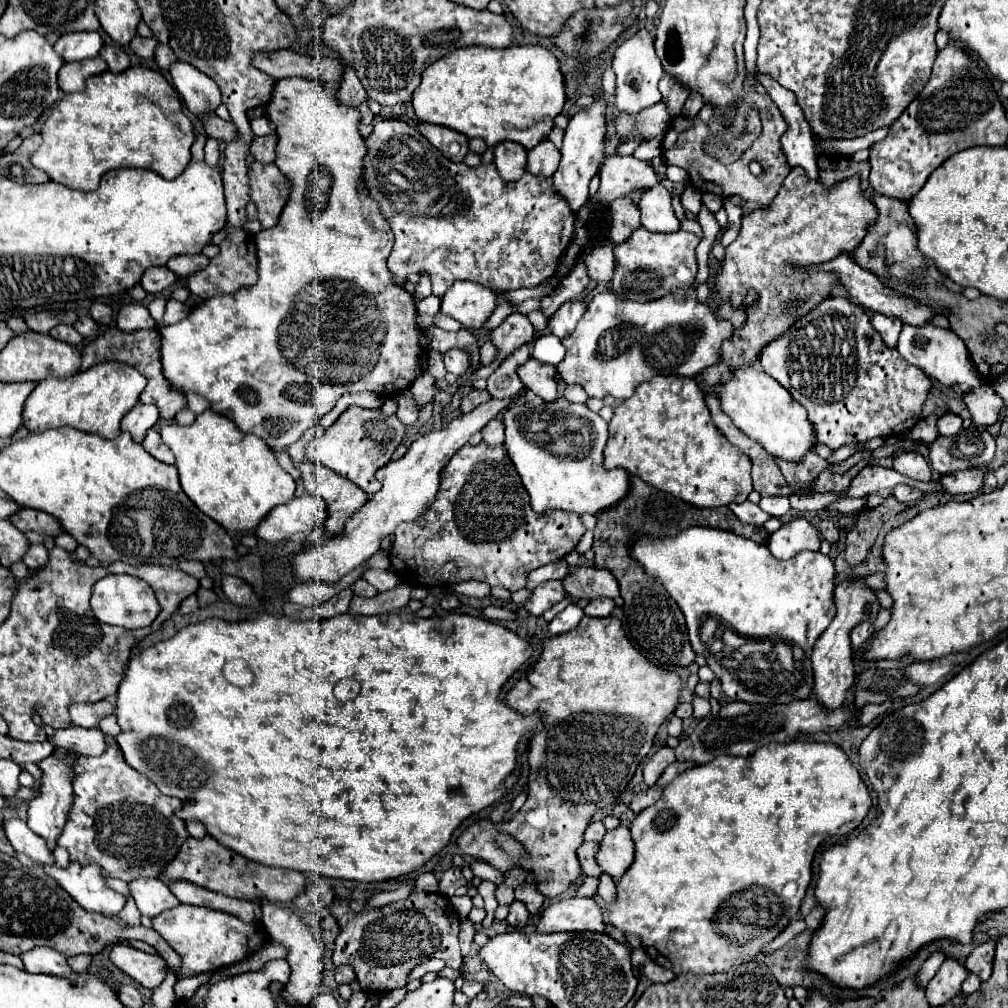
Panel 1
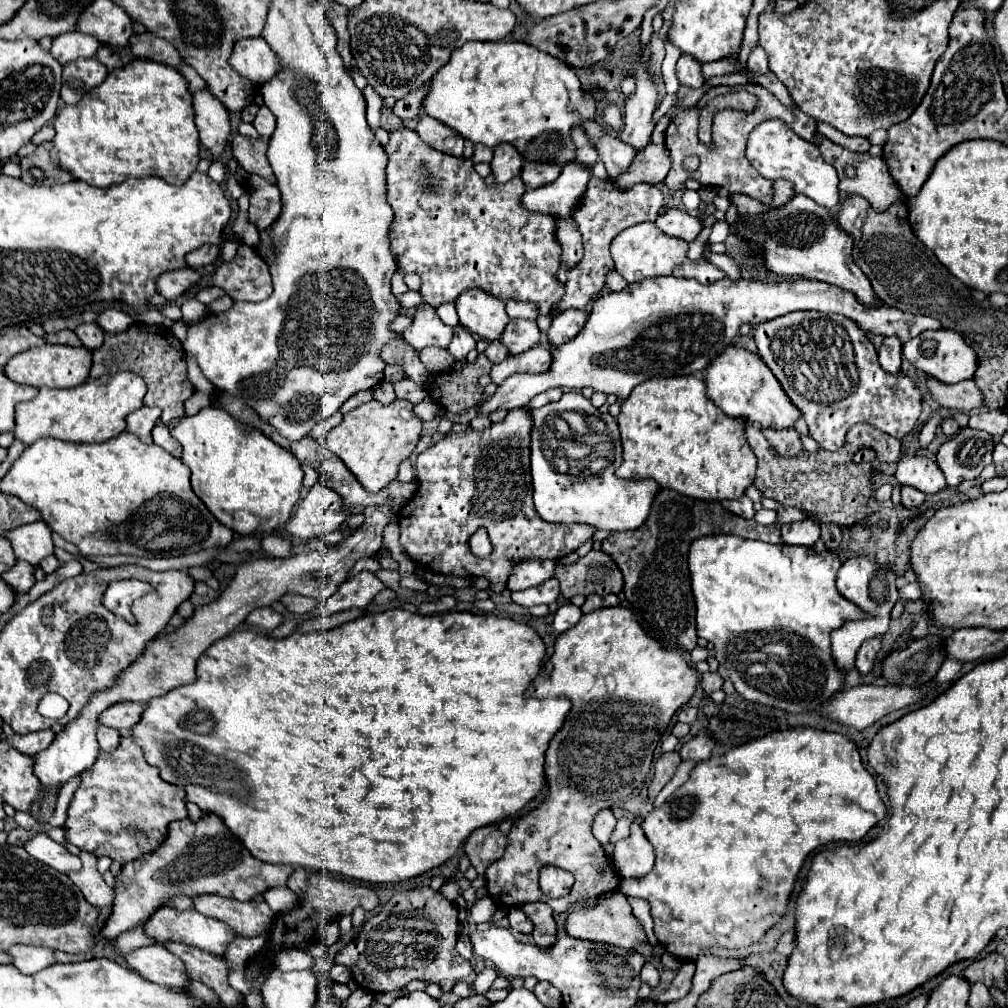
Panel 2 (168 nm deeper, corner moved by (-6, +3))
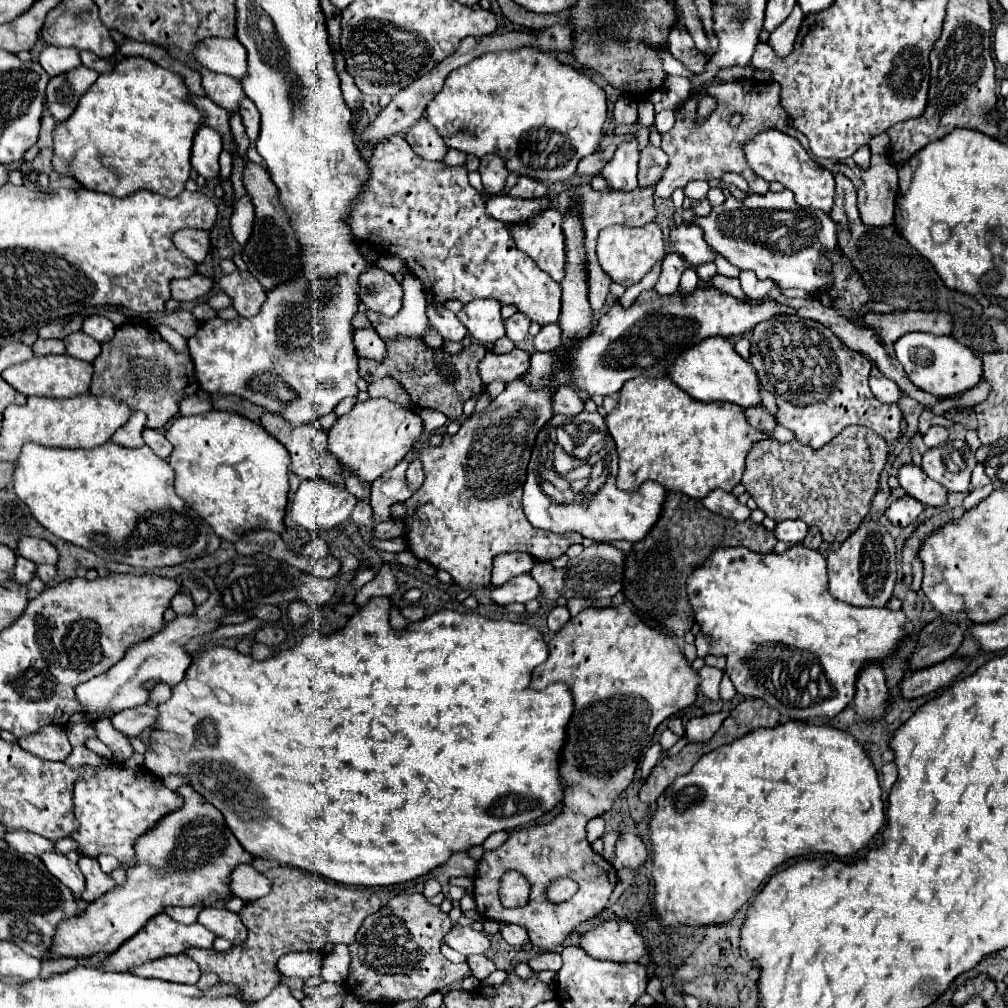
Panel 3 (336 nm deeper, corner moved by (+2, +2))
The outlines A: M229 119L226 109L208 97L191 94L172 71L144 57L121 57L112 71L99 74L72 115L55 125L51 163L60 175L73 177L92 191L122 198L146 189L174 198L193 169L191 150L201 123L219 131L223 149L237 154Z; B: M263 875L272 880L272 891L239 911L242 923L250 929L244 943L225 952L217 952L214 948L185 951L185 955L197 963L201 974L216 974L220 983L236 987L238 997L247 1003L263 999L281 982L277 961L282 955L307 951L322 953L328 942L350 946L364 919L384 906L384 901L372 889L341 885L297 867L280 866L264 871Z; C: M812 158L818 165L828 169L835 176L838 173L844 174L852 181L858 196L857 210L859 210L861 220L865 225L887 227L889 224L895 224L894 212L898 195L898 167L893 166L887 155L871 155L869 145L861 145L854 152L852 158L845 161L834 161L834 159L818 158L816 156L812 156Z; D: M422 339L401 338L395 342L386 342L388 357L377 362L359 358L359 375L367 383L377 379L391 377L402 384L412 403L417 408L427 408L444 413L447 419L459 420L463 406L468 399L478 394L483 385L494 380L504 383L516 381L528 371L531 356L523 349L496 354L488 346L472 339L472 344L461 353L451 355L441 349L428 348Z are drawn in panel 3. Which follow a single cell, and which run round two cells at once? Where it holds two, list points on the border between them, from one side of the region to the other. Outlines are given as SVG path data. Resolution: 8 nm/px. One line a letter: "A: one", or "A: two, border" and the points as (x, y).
A: two, border (191, 94), (190, 100), (204, 114), (203, 121)
B: one
C: two, border (871, 155), (869, 164), (864, 169), (851, 159)
D: two, border (488, 347), (478, 364), (479, 379), (483, 384)

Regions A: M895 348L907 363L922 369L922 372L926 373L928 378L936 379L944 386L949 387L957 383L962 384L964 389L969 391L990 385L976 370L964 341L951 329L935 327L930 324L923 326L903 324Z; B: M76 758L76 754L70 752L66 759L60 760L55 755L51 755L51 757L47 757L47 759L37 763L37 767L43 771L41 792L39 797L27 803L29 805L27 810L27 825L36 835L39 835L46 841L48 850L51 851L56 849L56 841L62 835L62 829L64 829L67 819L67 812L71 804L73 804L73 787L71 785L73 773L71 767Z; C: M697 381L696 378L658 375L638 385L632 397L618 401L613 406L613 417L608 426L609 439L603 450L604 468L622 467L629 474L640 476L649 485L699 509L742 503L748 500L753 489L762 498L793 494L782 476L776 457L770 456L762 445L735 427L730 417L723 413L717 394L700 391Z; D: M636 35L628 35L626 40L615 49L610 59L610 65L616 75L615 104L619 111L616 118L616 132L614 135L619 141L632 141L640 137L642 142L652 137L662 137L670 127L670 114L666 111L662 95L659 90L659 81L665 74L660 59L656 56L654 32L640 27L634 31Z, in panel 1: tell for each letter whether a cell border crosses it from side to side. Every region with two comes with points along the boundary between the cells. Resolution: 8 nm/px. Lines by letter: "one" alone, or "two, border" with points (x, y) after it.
A: one
B: one
C: two, border (705, 393), (704, 402), (709, 410), (712, 424), (751, 460), (750, 477), (753, 488)
D: two, border (660, 102), (655, 102), (636, 113), (619, 112)

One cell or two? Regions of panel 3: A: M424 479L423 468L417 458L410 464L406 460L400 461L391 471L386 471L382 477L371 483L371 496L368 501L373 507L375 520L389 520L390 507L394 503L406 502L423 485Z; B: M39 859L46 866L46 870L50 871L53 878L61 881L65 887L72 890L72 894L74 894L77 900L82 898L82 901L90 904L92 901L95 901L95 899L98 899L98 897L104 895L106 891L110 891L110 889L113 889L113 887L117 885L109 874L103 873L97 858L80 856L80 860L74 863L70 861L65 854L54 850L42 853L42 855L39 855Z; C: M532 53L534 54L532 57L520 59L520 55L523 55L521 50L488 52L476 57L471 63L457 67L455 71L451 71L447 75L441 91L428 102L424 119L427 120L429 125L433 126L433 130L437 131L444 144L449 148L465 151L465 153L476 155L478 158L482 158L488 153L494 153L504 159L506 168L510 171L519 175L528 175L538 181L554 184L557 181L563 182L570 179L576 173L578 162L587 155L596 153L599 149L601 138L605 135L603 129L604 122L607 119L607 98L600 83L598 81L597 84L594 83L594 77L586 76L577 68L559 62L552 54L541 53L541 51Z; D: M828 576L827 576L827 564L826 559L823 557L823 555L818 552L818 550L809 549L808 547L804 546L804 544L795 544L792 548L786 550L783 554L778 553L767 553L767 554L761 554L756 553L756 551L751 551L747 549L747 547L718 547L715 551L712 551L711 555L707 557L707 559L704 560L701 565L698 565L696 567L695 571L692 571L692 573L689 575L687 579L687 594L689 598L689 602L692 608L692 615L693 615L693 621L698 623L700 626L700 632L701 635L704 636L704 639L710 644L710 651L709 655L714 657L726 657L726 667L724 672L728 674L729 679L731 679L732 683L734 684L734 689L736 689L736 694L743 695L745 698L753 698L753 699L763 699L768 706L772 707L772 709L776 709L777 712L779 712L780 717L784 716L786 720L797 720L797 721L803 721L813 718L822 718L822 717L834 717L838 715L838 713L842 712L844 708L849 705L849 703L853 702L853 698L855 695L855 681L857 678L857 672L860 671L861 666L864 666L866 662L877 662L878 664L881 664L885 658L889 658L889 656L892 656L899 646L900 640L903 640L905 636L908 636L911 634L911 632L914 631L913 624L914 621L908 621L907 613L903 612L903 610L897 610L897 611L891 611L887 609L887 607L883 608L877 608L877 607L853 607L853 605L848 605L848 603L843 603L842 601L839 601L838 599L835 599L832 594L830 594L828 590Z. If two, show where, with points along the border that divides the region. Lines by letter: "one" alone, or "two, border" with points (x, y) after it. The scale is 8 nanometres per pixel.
A: two, border (409, 464), (405, 472), (406, 484), (413, 491)
B: two, border (77, 863), (84, 877), (81, 897)
C: one
D: one

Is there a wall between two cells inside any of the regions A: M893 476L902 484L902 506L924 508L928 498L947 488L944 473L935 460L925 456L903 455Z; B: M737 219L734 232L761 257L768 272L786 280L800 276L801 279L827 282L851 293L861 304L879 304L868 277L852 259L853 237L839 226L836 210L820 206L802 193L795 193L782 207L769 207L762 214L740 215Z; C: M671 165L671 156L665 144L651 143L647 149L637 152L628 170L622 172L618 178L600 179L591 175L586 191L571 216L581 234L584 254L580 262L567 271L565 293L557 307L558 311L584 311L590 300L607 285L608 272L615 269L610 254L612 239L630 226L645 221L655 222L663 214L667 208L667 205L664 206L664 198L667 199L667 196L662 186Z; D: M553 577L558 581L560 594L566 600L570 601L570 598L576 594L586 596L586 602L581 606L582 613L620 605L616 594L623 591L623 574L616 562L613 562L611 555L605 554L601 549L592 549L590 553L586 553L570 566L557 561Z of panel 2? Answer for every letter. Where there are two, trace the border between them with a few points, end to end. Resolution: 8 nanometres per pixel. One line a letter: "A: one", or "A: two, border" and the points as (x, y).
A: two, border (901, 487), (904, 485), (916, 487), (928, 497)
B: one
C: two, border (612, 181), (621, 188), (626, 188), (639, 182), (661, 186)
D: two, border (615, 595), (613, 593), (606, 595), (591, 593), (586, 597)

